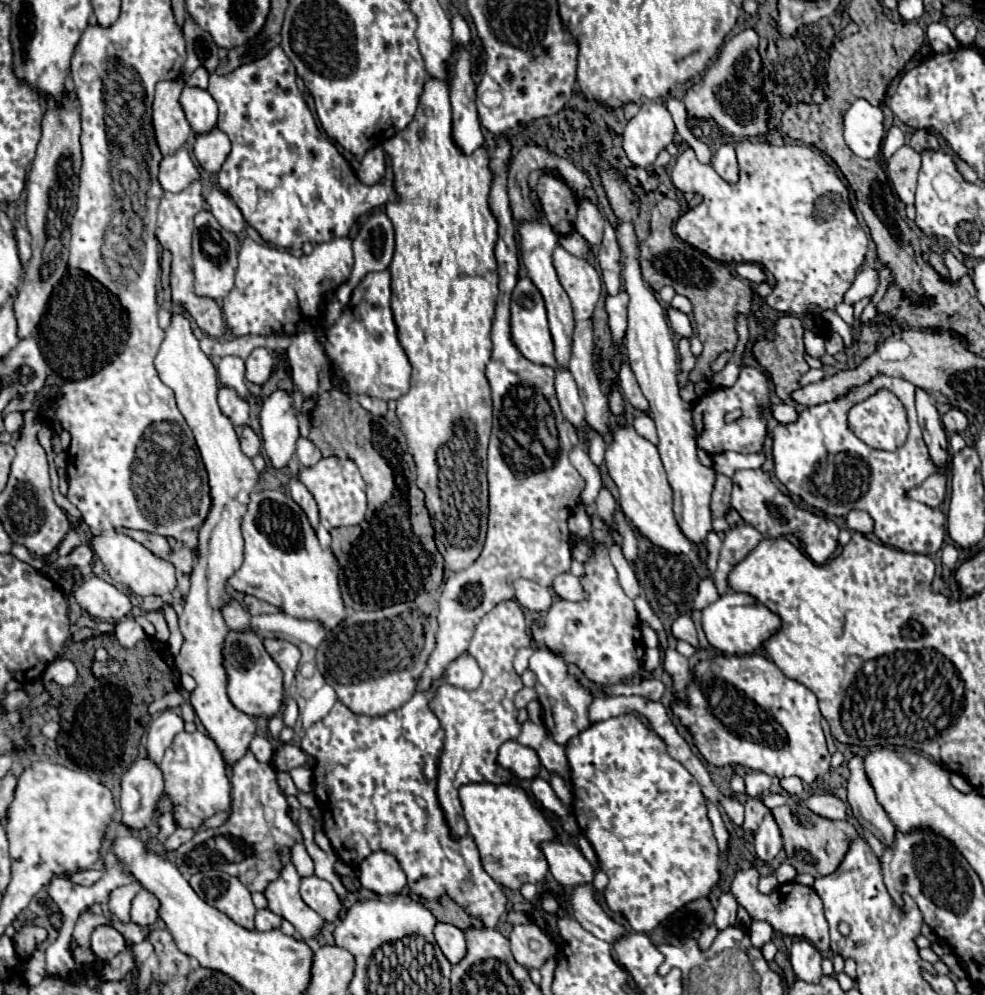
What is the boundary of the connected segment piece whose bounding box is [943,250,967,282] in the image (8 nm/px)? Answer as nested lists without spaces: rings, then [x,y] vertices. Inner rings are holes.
[[[945,250],[943,252],[943,260],[945,260],[945,266],[949,268],[949,274],[951,274],[951,282],[959,282],[965,274],[967,274],[967,268],[963,262],[959,262],[951,250]]]

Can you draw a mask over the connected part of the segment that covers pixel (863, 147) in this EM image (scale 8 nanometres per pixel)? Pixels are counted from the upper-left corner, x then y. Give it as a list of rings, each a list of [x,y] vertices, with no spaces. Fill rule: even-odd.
[[[855,100],[845,114],[845,142],[859,156],[873,160],[881,152],[885,136],[883,112],[867,100]]]

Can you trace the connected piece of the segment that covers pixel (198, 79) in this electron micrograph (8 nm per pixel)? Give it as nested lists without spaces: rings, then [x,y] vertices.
[[[199,68],[199,70],[195,70],[191,74],[191,78],[187,80],[187,86],[197,86],[197,88],[205,90],[207,88],[207,80],[209,80],[209,74],[205,72],[205,68]]]

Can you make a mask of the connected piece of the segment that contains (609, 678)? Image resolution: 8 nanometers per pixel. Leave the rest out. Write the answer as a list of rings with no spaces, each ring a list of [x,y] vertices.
[[[605,542],[591,544],[591,558],[583,564],[585,574],[579,578],[587,598],[581,602],[557,600],[545,612],[541,620],[531,622],[533,642],[553,654],[565,658],[567,664],[575,664],[593,684],[617,684],[635,676],[643,666],[645,646],[641,640],[641,624],[635,612],[633,600],[623,592],[617,570],[609,558]]]

